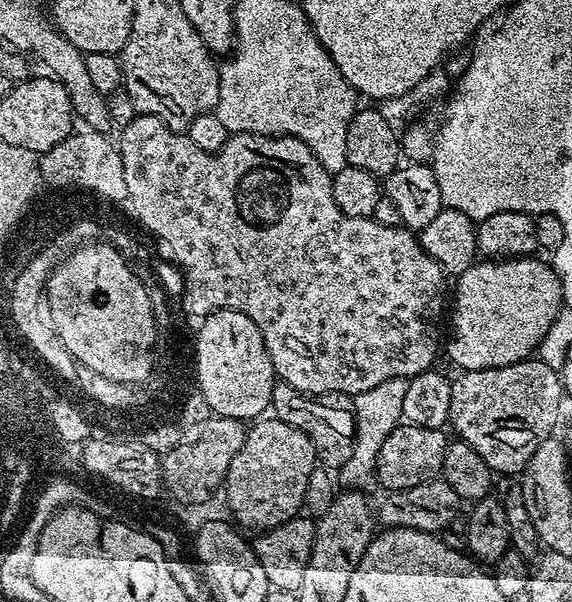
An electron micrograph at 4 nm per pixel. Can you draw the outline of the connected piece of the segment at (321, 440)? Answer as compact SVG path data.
M277 381L271 390L270 410L274 418L285 421L285 425L293 425L301 429L311 438L315 446L315 458L320 464L340 469L353 454L355 443L355 412L343 407L334 407L334 402L324 401L319 397L304 395L303 392L293 389L293 385Z

